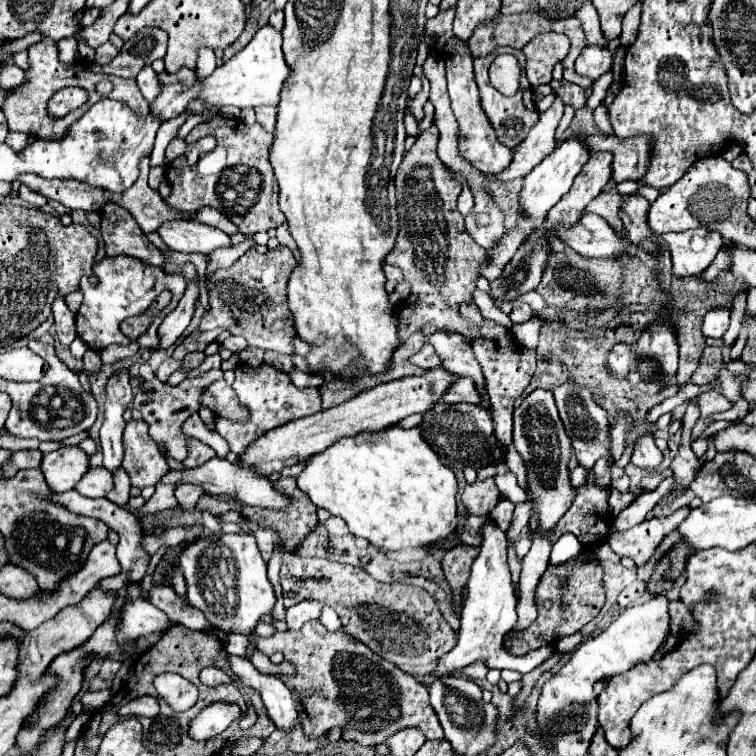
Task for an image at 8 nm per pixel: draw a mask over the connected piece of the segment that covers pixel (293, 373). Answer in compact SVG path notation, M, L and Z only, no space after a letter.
M291 368L289 372L287 372L287 376L291 378L291 382L297 386L297 388L307 388L307 386L317 386L317 384L323 384L325 380L321 380L321 376L313 376L313 374L307 374L307 372L303 372L303 370L299 370L299 368Z

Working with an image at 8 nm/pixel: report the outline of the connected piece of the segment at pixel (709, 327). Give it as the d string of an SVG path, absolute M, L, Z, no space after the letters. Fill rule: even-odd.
M711 310L705 314L703 320L703 334L709 338L721 338L729 326L729 314L725 316L723 310Z

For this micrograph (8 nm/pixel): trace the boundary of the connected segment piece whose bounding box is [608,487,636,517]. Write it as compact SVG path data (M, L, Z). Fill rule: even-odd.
M610 487L610 495L608 498L609 512L616 517L623 509L629 506L636 498L636 493L632 490L627 493L620 493Z

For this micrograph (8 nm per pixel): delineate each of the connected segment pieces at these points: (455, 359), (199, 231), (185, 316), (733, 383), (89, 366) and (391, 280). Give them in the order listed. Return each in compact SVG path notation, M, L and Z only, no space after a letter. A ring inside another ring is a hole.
M437 330L429 336L429 342L435 346L437 354L441 356L443 366L449 368L449 372L453 372L457 376L473 378L477 384L477 390L481 394L485 394L485 388L483 388L485 382L481 376L481 366L473 356L471 342L463 334Z
M193 220L165 222L157 228L157 234L167 244L169 250L187 252L187 254L193 254L193 252L209 254L215 248L231 246L231 240L225 232Z
M193 280L191 284L187 284L187 290L185 290L181 302L163 320L163 324L159 328L159 336L161 336L159 348L169 348L169 346L173 346L183 336L185 328L189 326L189 322L193 318L193 310L195 310L195 302L199 298L199 292L201 292L199 280Z
M721 368L721 372L719 372L717 380L721 382L719 392L721 392L725 398L729 398L731 402L737 402L739 398L743 398L743 396L741 396L741 388L739 388L739 386L747 380L747 376L733 376L727 368Z
M87 350L87 352L83 354L83 366L85 366L85 370L89 370L89 372L97 372L97 370L101 368L101 356L99 356L99 352Z
M385 264L385 276L387 276L387 286L385 286L387 292L393 292L393 288L403 280L401 270L395 266L389 266L389 264Z

